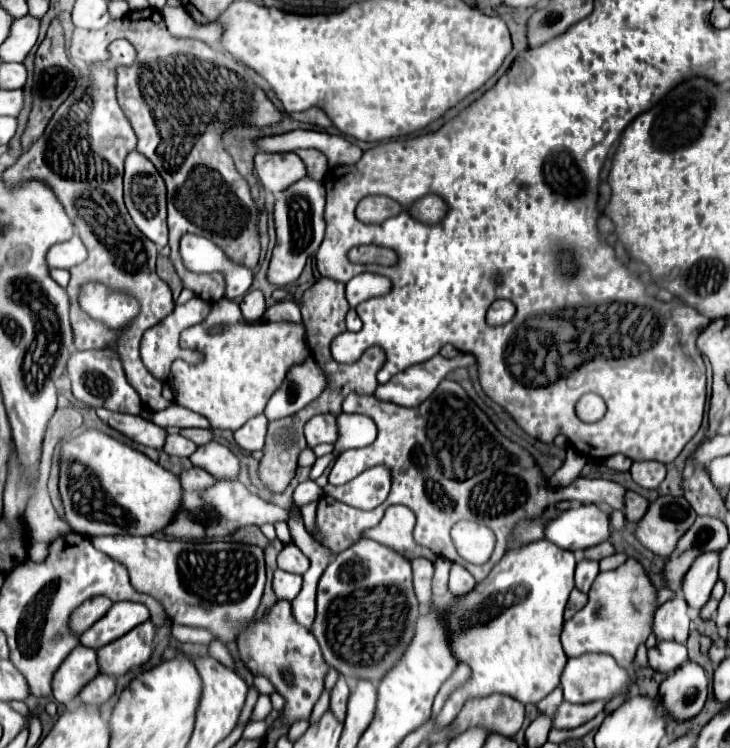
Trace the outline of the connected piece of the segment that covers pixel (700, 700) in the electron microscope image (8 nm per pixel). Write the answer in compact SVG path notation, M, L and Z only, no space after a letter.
M686 661L662 681L660 695L660 705L668 709L670 715L680 721L692 719L706 703L708 675L698 663Z

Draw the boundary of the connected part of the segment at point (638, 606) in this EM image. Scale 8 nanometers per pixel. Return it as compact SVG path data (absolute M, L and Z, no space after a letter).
M628 559L624 565L612 571L598 573L588 593L588 603L574 617L564 621L560 641L566 657L578 657L584 653L608 653L620 665L630 669L638 645L650 635L648 621L654 613L654 605L656 591L636 559Z

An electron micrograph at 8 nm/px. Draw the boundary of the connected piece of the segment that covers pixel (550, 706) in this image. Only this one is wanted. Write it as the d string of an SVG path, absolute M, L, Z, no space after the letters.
M558 687L558 689L554 689L548 697L544 697L544 699L538 703L538 709L540 709L542 715L552 717L554 711L556 711L556 707L558 707L560 703L562 703L562 689Z

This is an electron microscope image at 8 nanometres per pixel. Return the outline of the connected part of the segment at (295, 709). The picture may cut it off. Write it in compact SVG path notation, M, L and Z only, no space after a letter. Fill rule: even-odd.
M276 601L276 605L266 613L260 623L250 623L238 639L238 649L240 659L246 663L246 667L254 675L266 675L276 691L286 699L286 709L282 713L284 723L292 725L298 719L310 717L312 707L324 689L324 675L328 673L328 663L320 653L316 637L292 619L288 601ZM286 675L290 675L292 681L288 681Z

